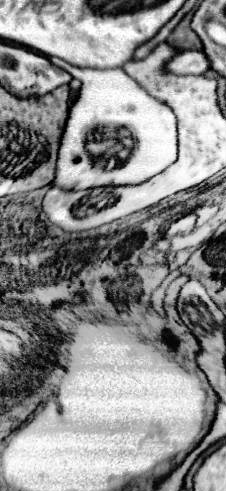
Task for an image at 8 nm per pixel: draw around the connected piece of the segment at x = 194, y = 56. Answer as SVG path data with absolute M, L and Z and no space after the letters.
M180 50L176 56L168 60L168 72L176 74L204 74L210 68L204 52L198 50Z

